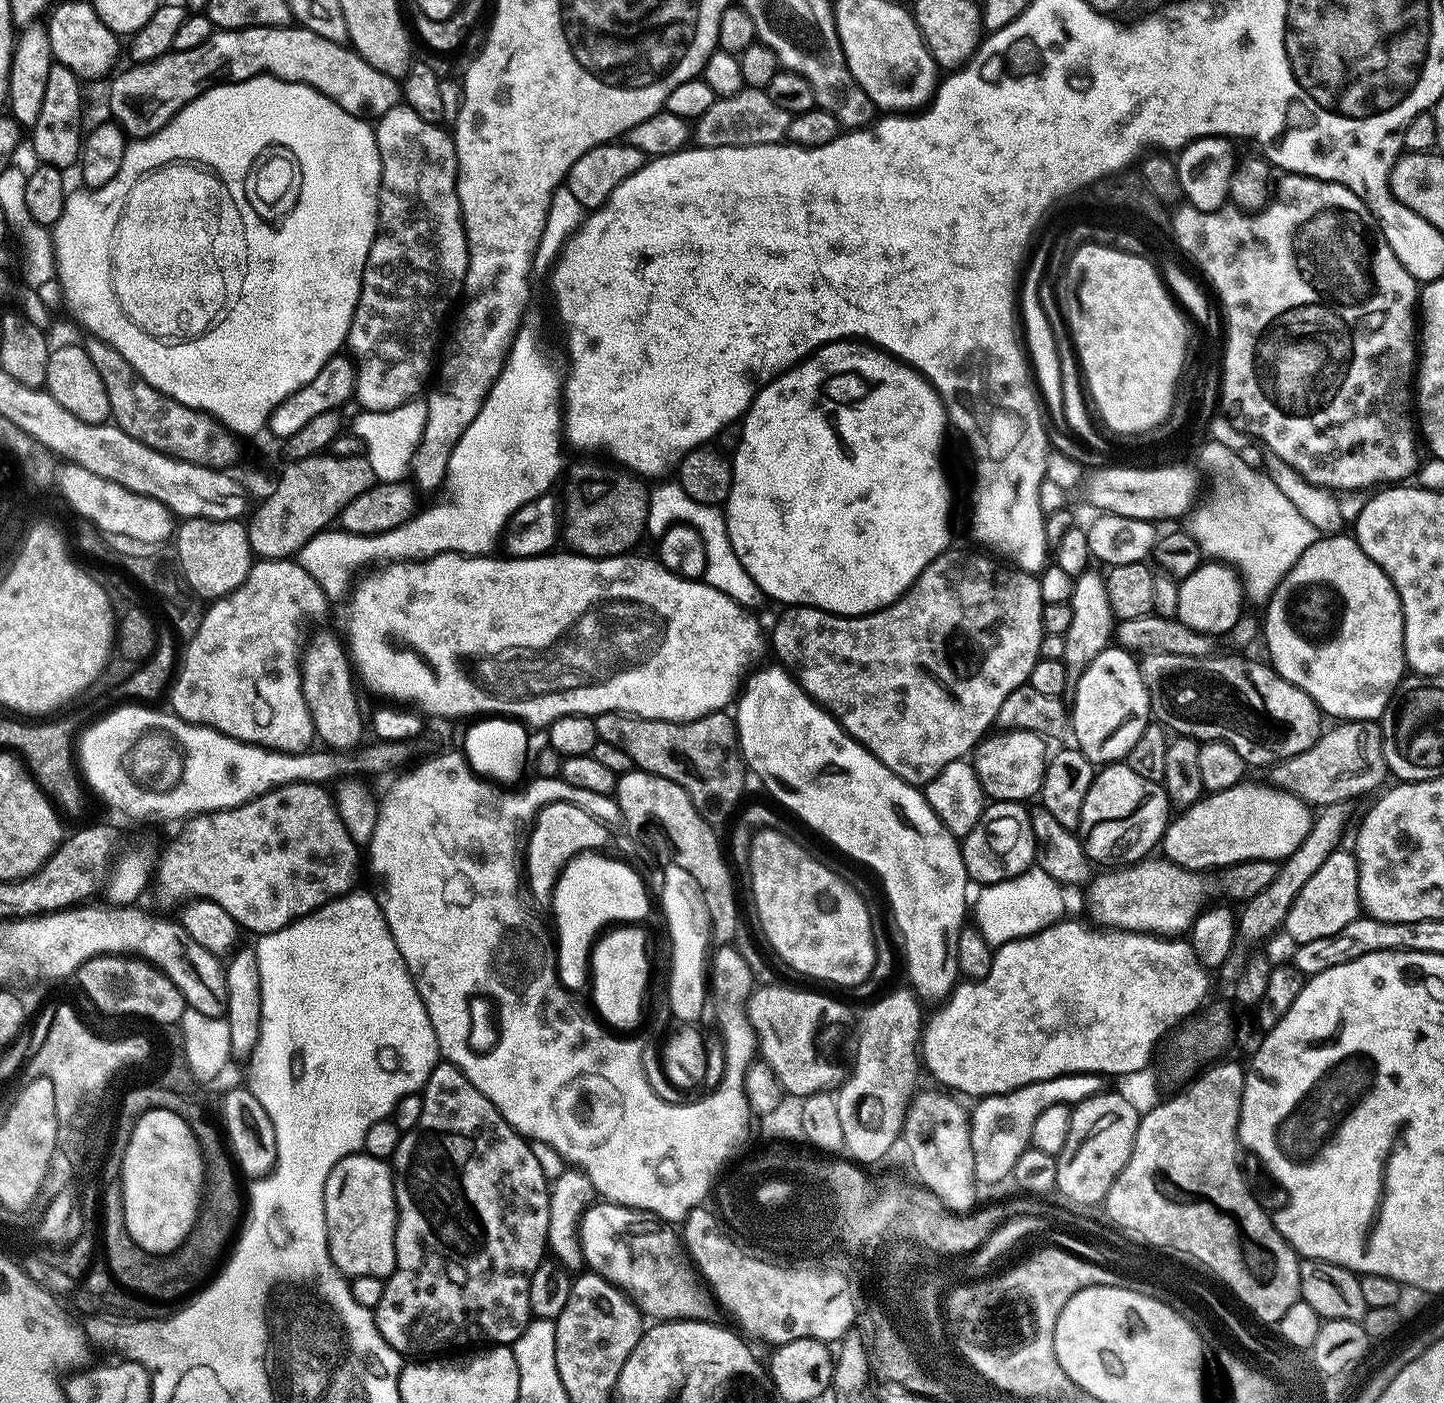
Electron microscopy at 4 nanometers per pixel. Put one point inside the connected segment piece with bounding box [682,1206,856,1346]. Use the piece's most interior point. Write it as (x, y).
(778, 1305)

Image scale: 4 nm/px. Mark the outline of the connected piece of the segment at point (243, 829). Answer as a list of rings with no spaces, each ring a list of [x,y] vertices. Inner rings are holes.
[[[284,784],[280,788],[271,788],[269,792],[246,802],[242,806],[230,808],[227,812],[205,812],[199,816],[193,816],[184,826],[185,828],[169,842],[168,849],[159,853],[158,863],[154,868],[155,887],[157,884],[158,887],[164,888],[164,900],[168,904],[174,903],[175,900],[218,902],[218,906],[222,906],[222,910],[226,910],[226,914],[236,917],[236,923],[240,925],[241,929],[248,931],[249,928],[250,931],[256,932],[255,934],[282,930],[287,924],[293,924],[296,920],[301,920],[303,916],[316,912],[323,904],[329,904],[336,897],[353,891],[355,884],[352,883],[356,880],[356,871],[359,870],[360,864],[362,868],[361,849],[347,832],[336,809],[333,793],[323,784]]]

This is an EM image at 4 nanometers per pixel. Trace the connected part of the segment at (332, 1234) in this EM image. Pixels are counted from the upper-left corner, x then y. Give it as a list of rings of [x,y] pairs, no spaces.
[[[361,1150],[330,1170],[324,1187],[328,1249],[343,1276],[387,1278],[396,1269],[396,1191],[392,1165]]]

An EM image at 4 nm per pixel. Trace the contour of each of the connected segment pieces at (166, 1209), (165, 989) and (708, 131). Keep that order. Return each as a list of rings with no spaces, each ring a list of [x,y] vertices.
[[[152,1108],[137,1119],[126,1146],[120,1172],[124,1191],[124,1225],[138,1246],[149,1250],[175,1250],[187,1241],[196,1227],[206,1196],[206,1165],[200,1143],[178,1112]]]
[[[103,954],[81,966],[78,973],[79,991],[87,990],[97,1004],[113,1011],[147,1012],[154,1016],[156,1024],[175,1025],[182,1018],[186,1007],[182,994],[174,982],[155,965],[145,959],[133,958],[128,954]]]
[[[744,87],[732,96],[716,99],[694,122],[694,144],[698,148],[721,148],[722,146],[762,146],[778,144],[787,137],[792,115],[782,110],[763,88]]]

